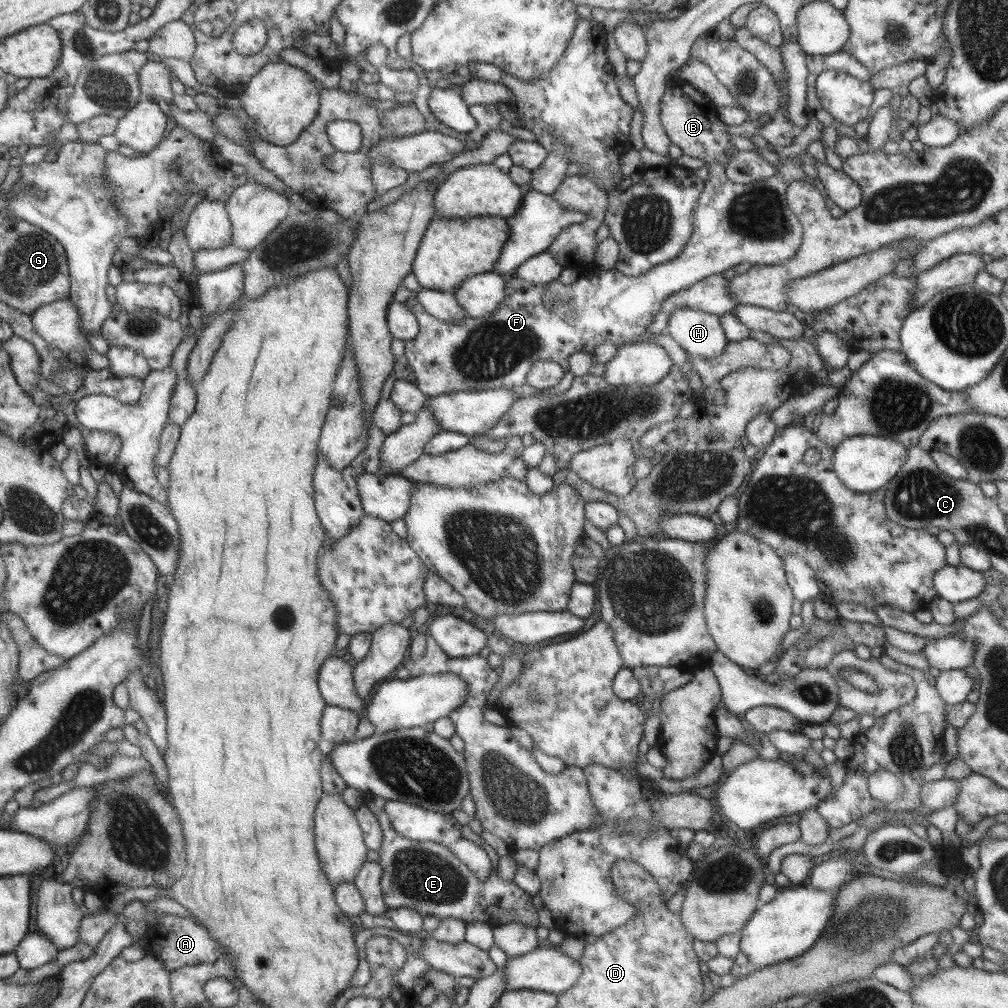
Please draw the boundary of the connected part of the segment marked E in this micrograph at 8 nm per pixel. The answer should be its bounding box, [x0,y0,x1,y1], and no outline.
[361,794,537,927]

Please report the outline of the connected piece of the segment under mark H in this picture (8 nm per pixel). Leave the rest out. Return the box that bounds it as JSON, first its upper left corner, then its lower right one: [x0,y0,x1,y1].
[665,308,728,356]

